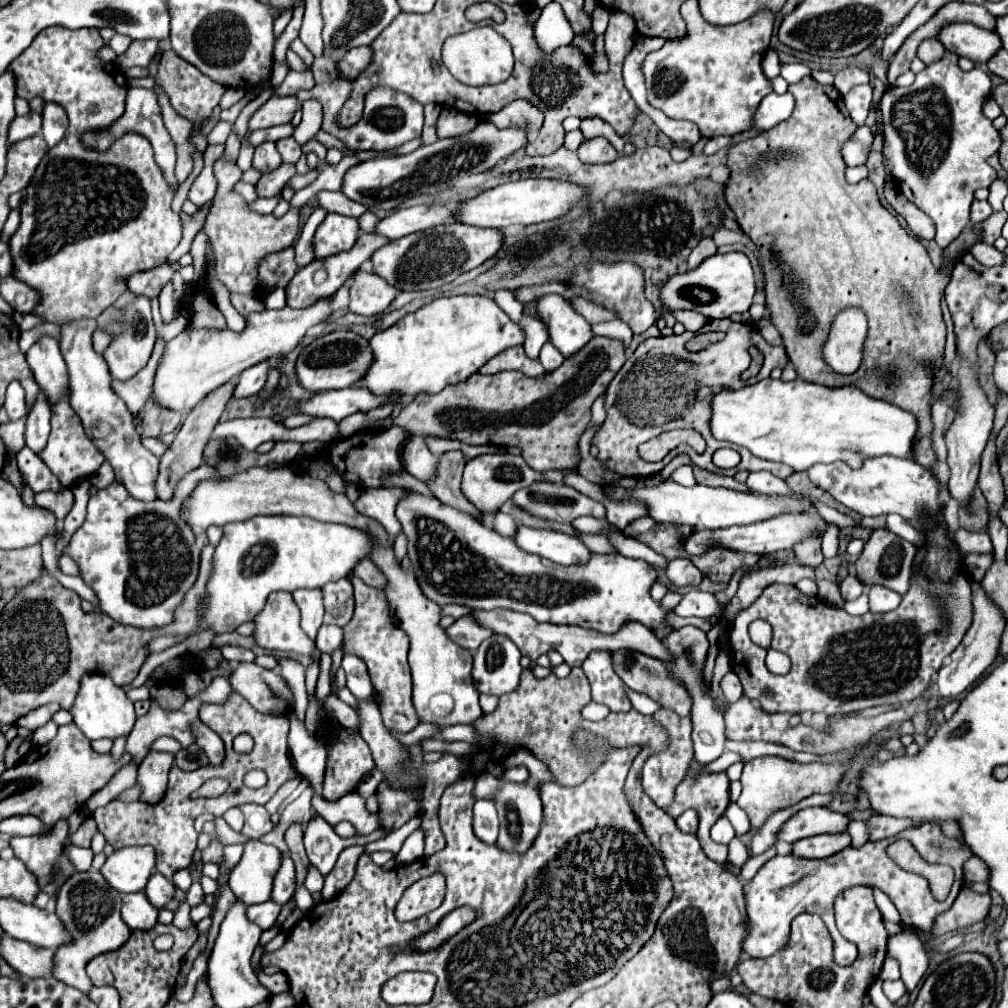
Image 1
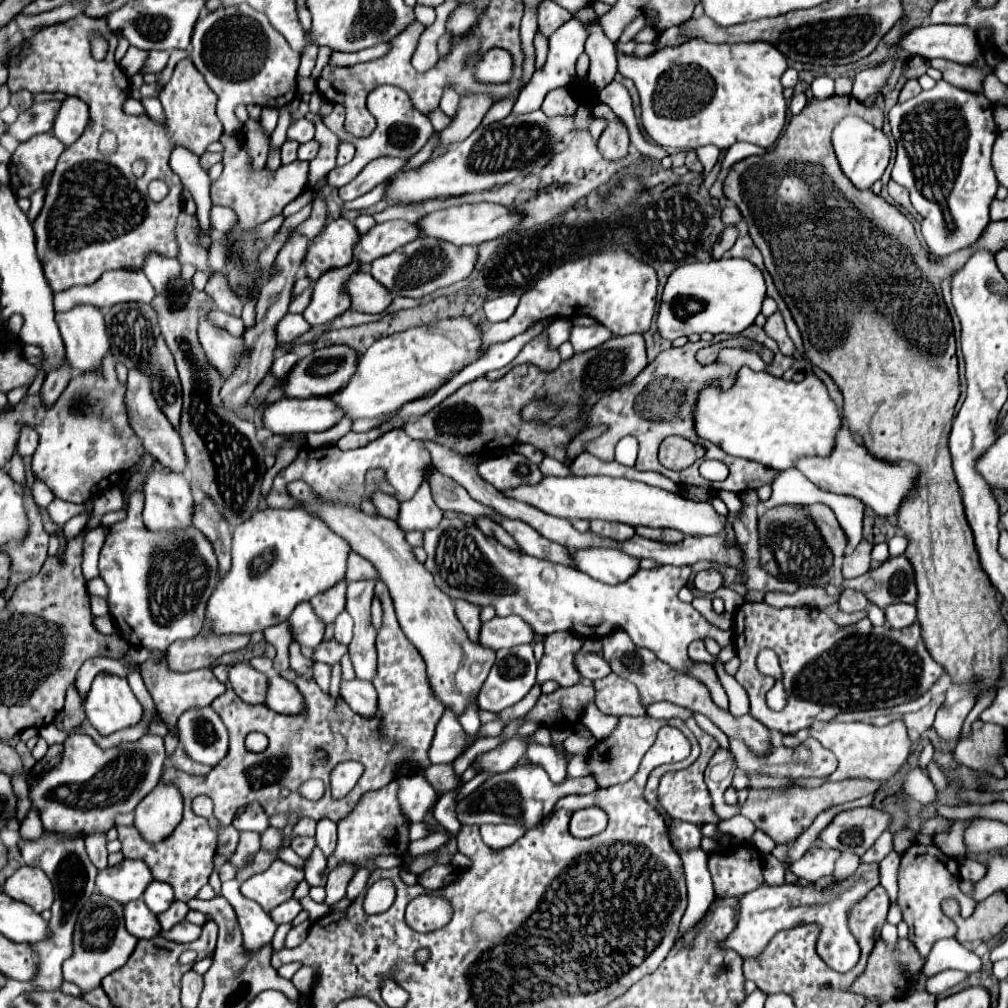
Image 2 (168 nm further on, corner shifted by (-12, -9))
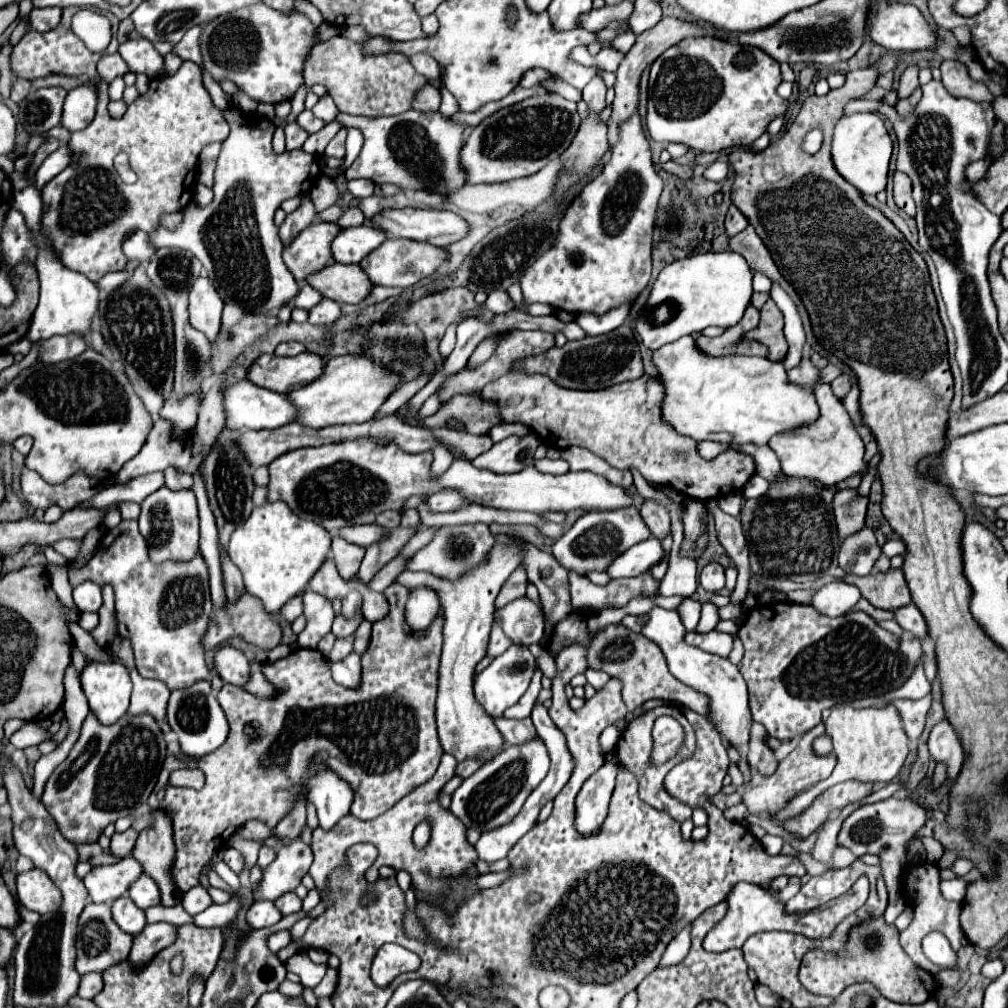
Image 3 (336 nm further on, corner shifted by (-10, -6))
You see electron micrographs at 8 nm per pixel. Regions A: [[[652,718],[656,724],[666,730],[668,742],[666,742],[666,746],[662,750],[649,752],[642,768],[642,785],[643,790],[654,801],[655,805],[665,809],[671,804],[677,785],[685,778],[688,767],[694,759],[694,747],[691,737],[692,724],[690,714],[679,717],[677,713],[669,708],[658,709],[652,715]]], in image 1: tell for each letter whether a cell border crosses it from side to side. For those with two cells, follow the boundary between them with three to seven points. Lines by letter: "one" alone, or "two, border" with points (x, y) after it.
A: one

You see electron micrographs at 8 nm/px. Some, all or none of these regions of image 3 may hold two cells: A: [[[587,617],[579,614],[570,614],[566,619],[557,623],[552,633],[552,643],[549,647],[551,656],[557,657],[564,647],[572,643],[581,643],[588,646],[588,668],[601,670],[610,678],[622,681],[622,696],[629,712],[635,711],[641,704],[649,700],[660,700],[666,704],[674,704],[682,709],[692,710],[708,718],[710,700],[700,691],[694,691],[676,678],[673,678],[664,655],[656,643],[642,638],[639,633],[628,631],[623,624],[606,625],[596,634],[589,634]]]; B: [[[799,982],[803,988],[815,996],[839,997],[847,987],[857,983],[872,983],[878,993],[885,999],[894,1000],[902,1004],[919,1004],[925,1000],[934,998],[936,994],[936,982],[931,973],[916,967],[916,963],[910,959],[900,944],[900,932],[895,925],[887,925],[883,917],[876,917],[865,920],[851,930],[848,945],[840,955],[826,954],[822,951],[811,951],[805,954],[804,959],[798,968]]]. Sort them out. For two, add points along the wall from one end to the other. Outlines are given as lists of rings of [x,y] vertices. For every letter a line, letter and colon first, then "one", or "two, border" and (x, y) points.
A: one
B: one

